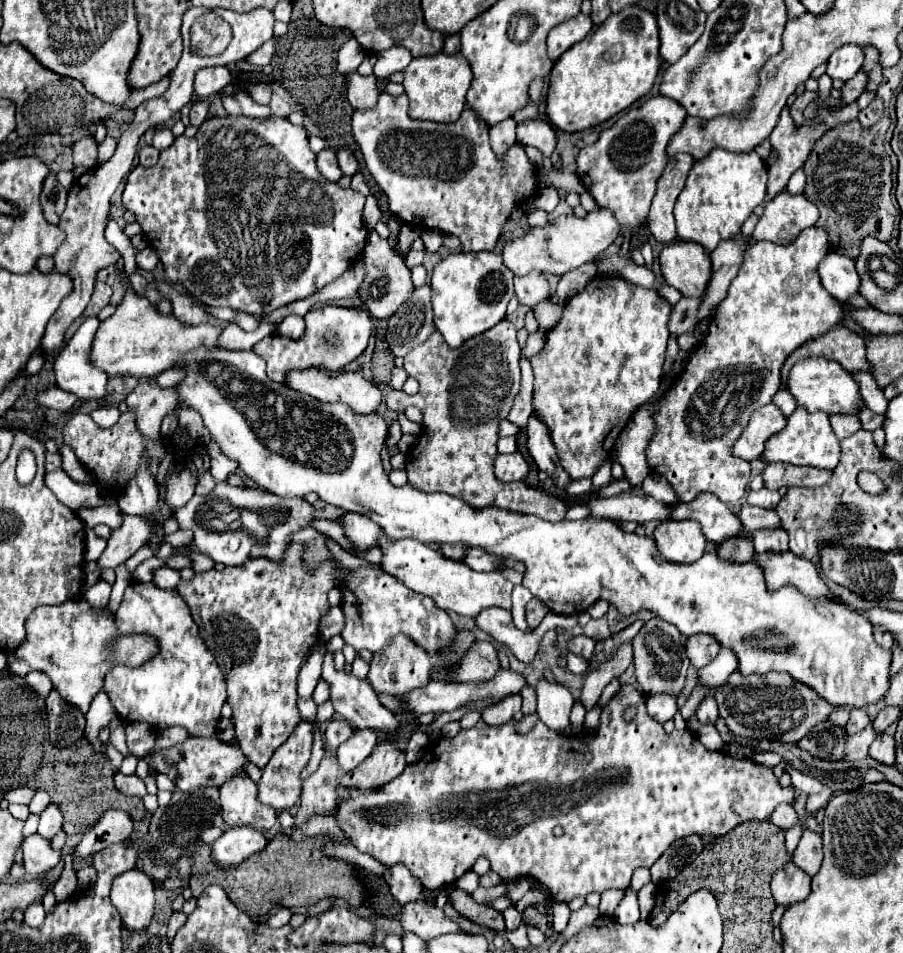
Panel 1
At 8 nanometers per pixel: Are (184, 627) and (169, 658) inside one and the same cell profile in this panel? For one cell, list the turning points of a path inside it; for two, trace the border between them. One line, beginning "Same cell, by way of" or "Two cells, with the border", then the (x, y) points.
Same cell, by way of (164, 652)

